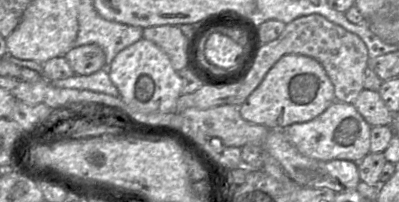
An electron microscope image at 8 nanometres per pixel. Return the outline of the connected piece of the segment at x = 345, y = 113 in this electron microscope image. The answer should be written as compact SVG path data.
M334 101L314 119L293 123L281 130L286 139L307 157L321 161L338 159L358 163L370 152L371 128L353 104Z

